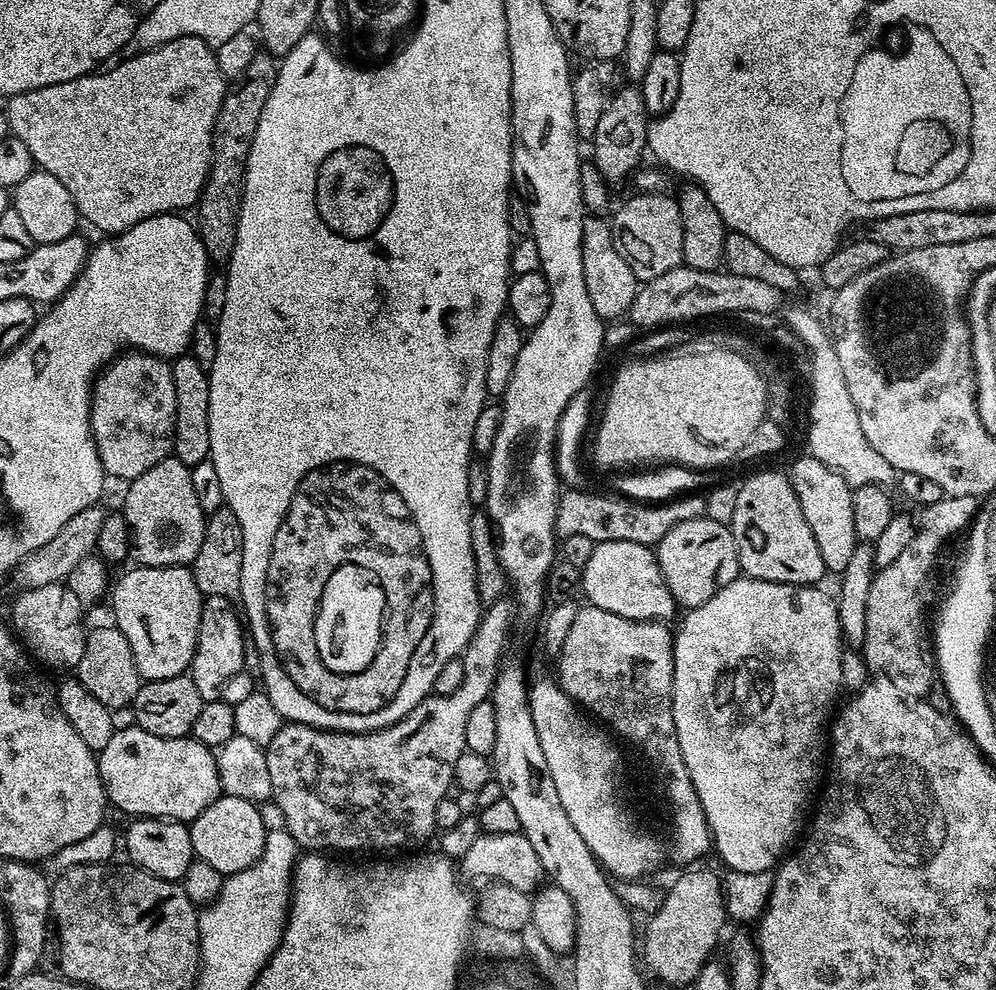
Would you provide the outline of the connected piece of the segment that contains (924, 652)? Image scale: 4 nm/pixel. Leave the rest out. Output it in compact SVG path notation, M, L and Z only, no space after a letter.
M945 496L927 505L924 512L924 528L890 562L890 566L875 573L869 602L866 606L866 634L862 651L864 663L873 673L890 678L898 690L909 698L924 698L932 688L932 679L938 676L934 663L934 648L930 643L930 616L928 607L936 596L936 559L951 536L967 529L978 513L977 497Z

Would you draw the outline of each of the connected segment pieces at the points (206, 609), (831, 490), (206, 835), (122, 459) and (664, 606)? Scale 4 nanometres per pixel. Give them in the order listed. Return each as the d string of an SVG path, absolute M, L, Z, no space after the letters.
M204 596L203 602L190 675L204 701L236 705L254 691L254 676L246 666L246 628L233 601L221 596Z
M803 455L793 462L790 471L794 494L798 494L798 502L802 506L802 514L806 514L806 522L810 522L810 530L814 530L814 542L818 542L818 554L822 554L825 569L829 573L842 574L850 564L858 543L854 528L853 485L847 484L828 465L831 463L818 456Z
M221 795L196 820L191 821L188 833L192 843L192 855L197 860L214 866L227 878L254 866L260 860L269 829L264 828L264 816L257 805L246 798Z
M135 350L117 356L92 386L90 426L105 473L127 482L172 455L175 413L174 374L167 359Z
M602 540L596 543L586 566L582 569L582 596L591 607L610 610L610 614L618 614L631 620L671 621L671 616L678 612L676 599L670 594L670 586L666 586L666 578L662 578L662 570L656 561L655 551L649 545L625 540Z

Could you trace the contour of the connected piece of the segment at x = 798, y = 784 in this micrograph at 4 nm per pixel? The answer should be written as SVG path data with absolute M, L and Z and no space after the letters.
M741 575L739 580L730 582L730 586L722 586L722 590L718 590L714 598L702 602L702 606L685 611L680 632L678 628L672 642L674 650L672 713L674 730L678 734L678 746L682 746L682 758L686 762L690 782L698 794L698 802L704 811L704 820L708 823L714 852L724 859L725 869L733 872L772 872L785 859L786 853L793 847L792 839L799 834L800 827L804 824L804 815L808 812L808 799L815 792L817 795L818 785L822 780L820 759L823 756L825 759L826 756L825 728L830 720L828 707L835 702L836 695L841 695L842 692L842 658L846 651L841 637L837 601L832 596L828 597L822 589L823 587L810 584L766 582L755 580L752 576Z

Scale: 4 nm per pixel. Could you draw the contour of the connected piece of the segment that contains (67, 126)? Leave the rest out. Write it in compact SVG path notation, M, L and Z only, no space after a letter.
M183 36L174 38L174 42L166 42L157 48L151 48L145 52L129 55L129 60L121 64L113 63L113 68L105 67L87 76L79 76L70 82L58 82L54 86L42 86L38 90L23 92L17 96L10 96L6 101L8 114L8 130L11 135L22 138L26 147L30 149L32 163L39 171L46 174L54 174L66 190L70 190L70 198L74 198L74 206L81 221L89 220L100 234L115 234L130 230L138 222L155 216L167 216L179 213L180 208L191 209L200 199L200 191L208 177L208 171L212 165L212 131L214 122L218 118L218 110L224 101L226 81L222 70L218 70L216 53L213 45L207 44L197 36Z

